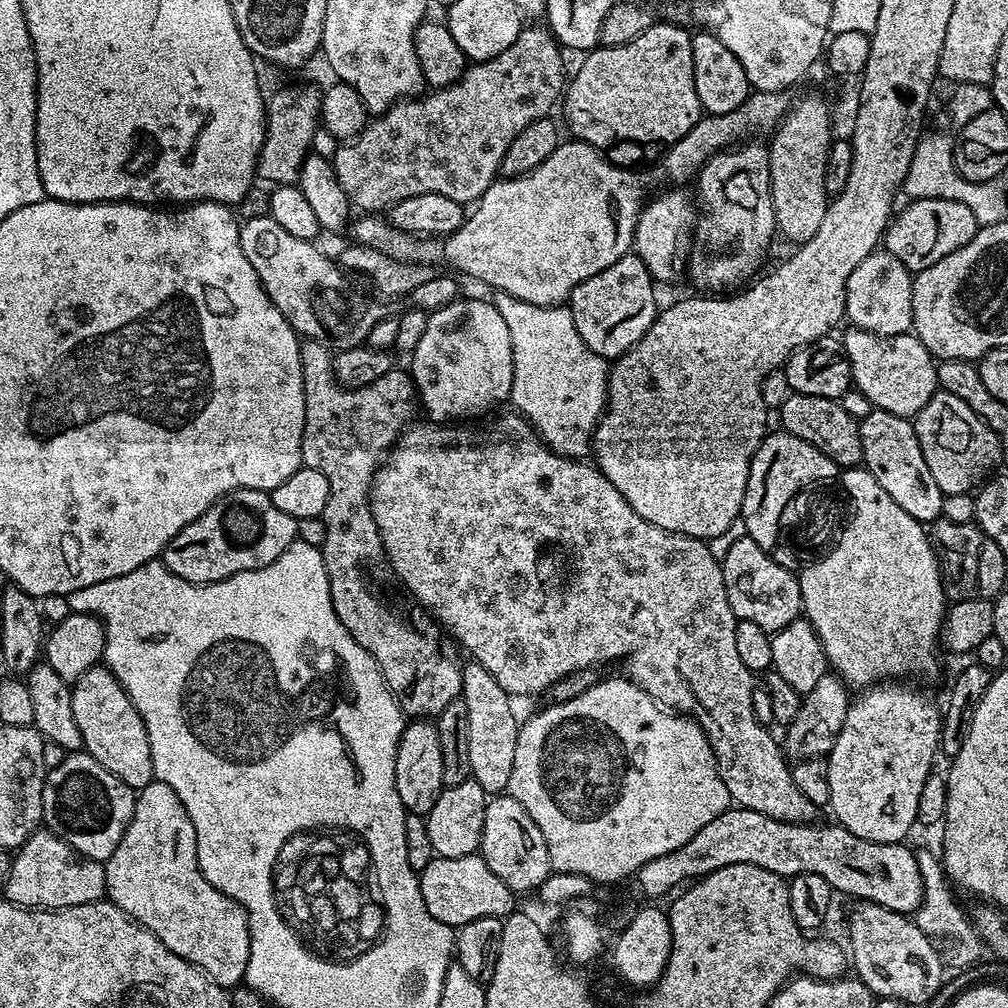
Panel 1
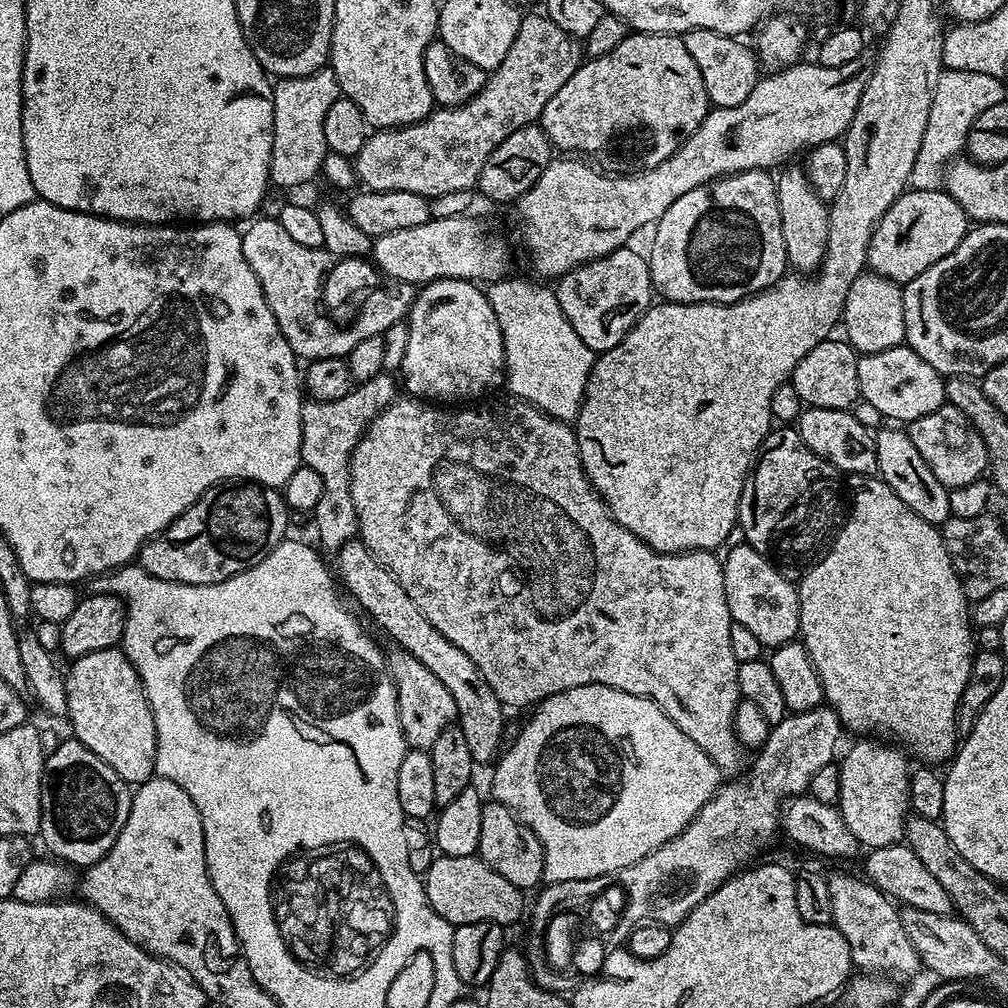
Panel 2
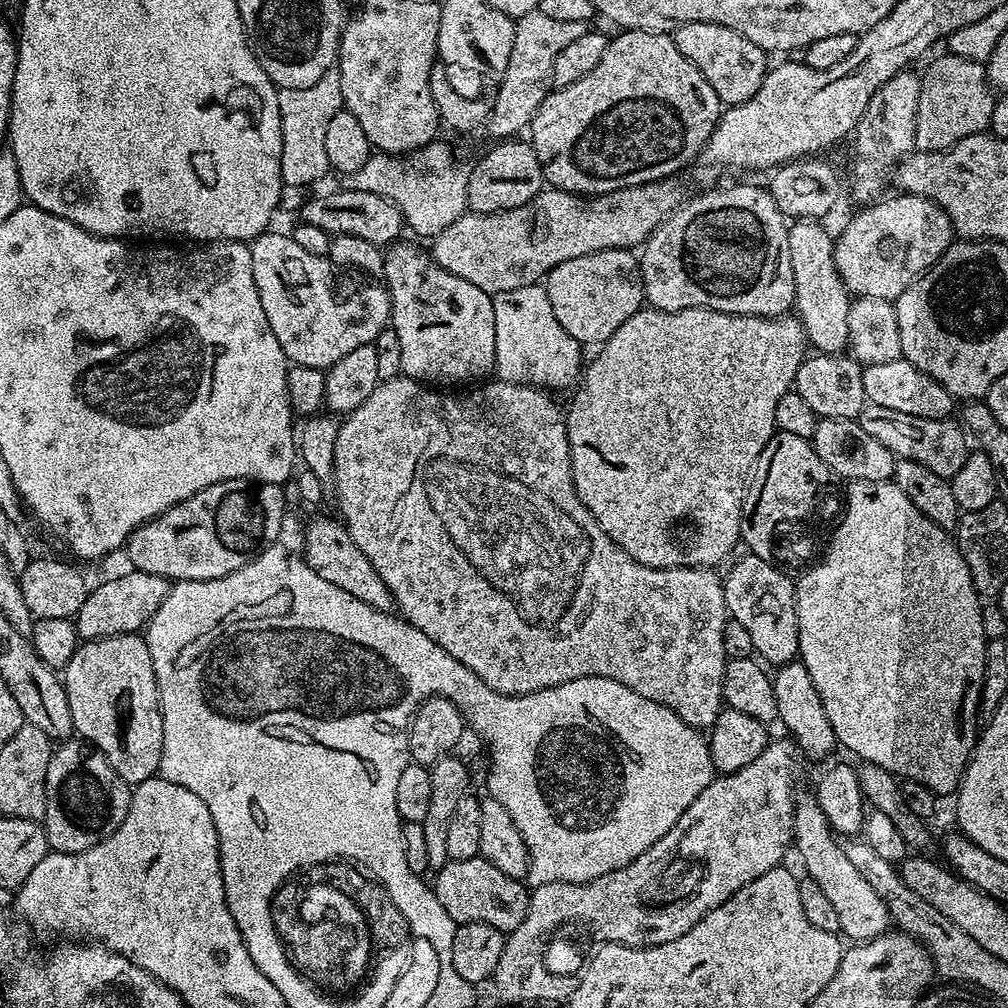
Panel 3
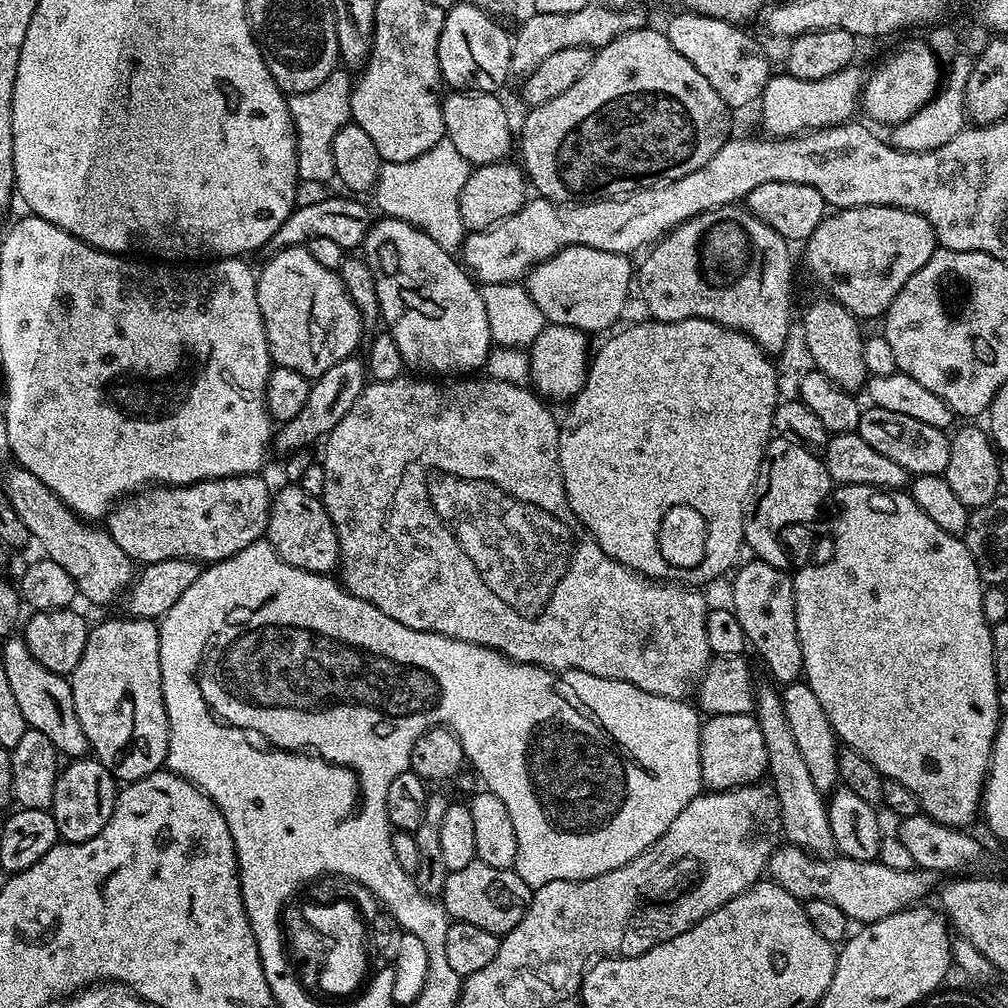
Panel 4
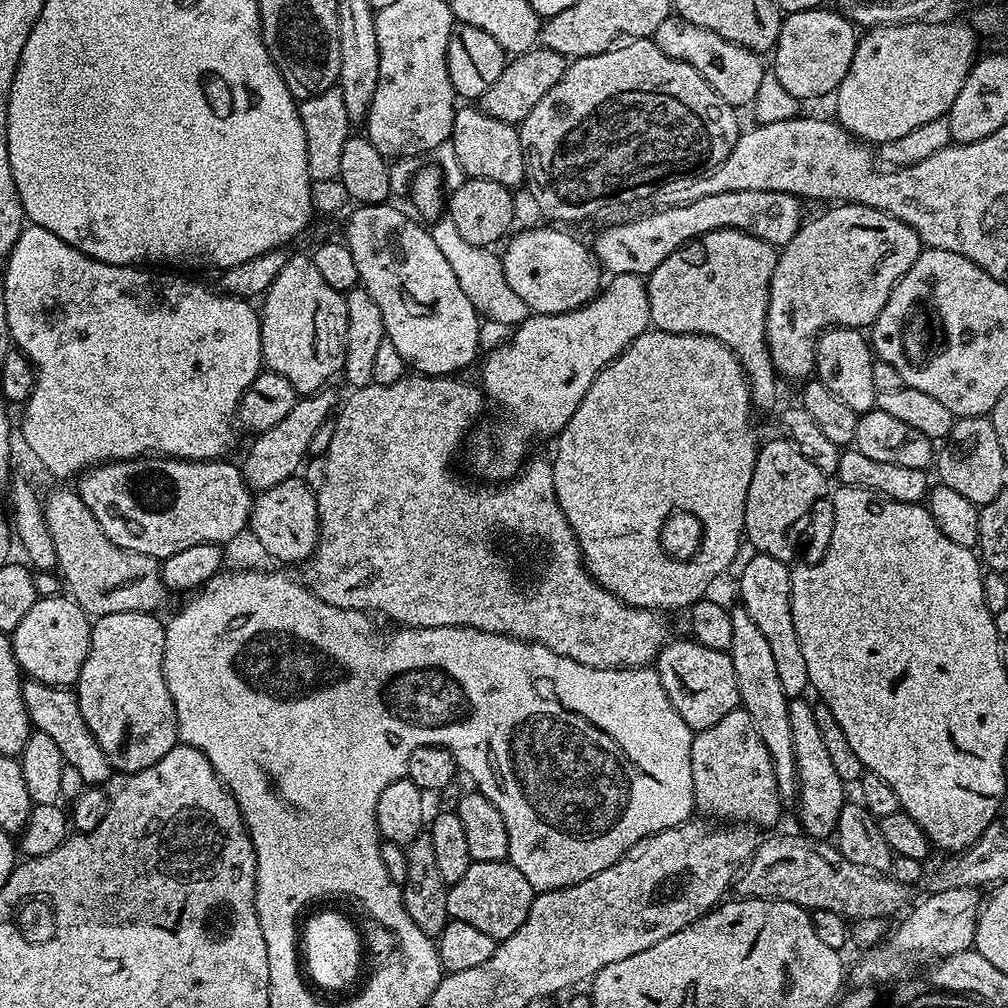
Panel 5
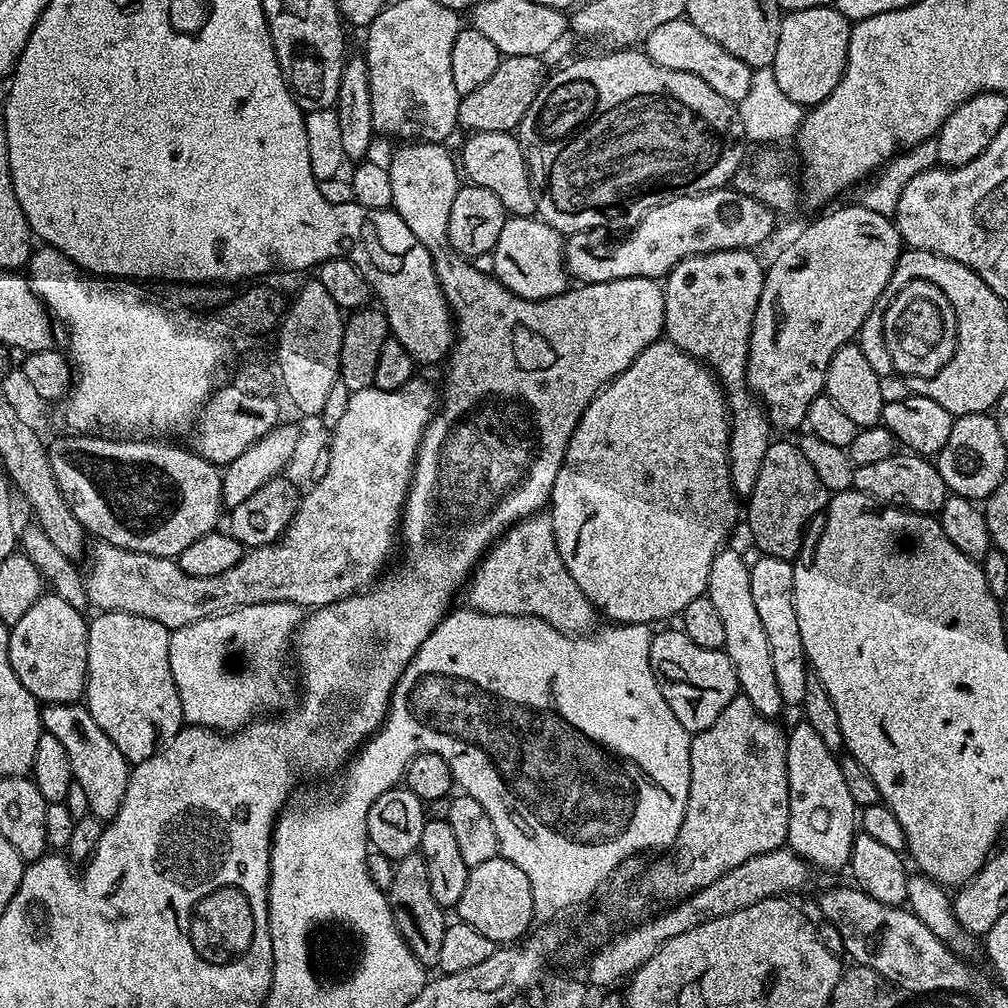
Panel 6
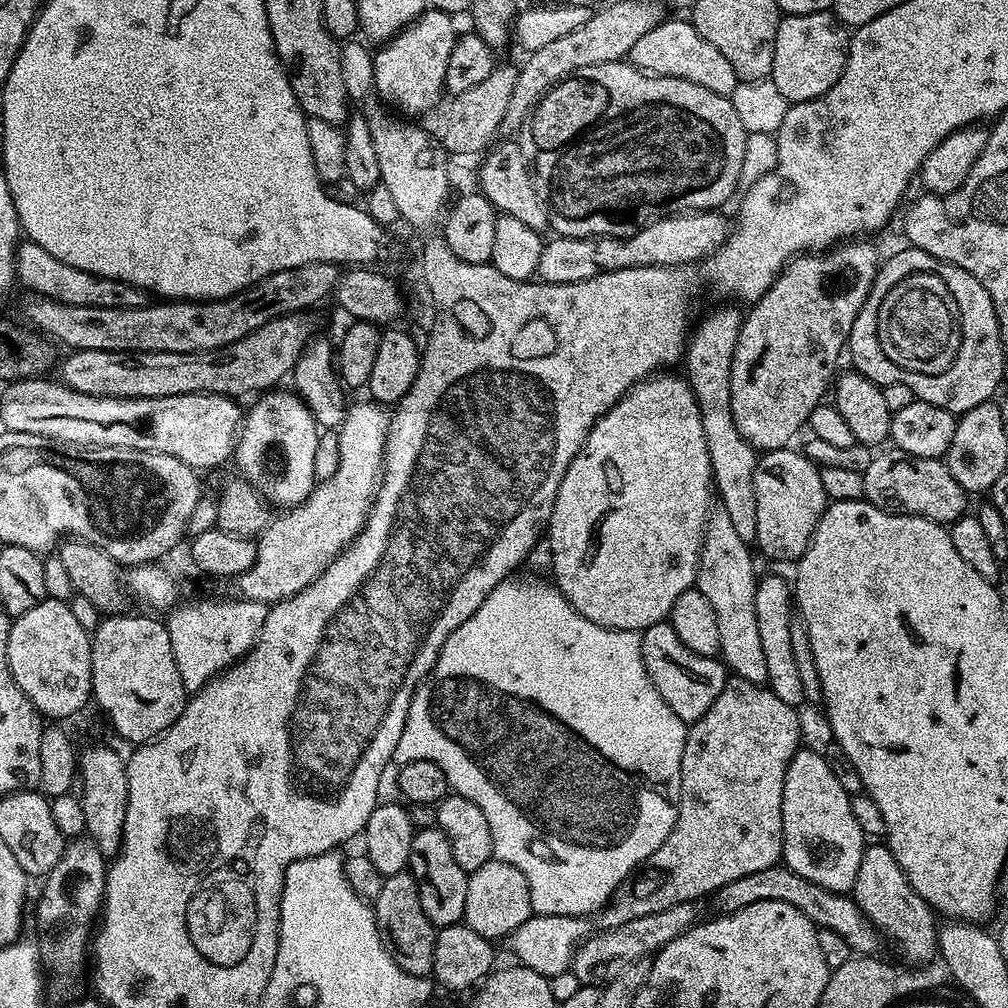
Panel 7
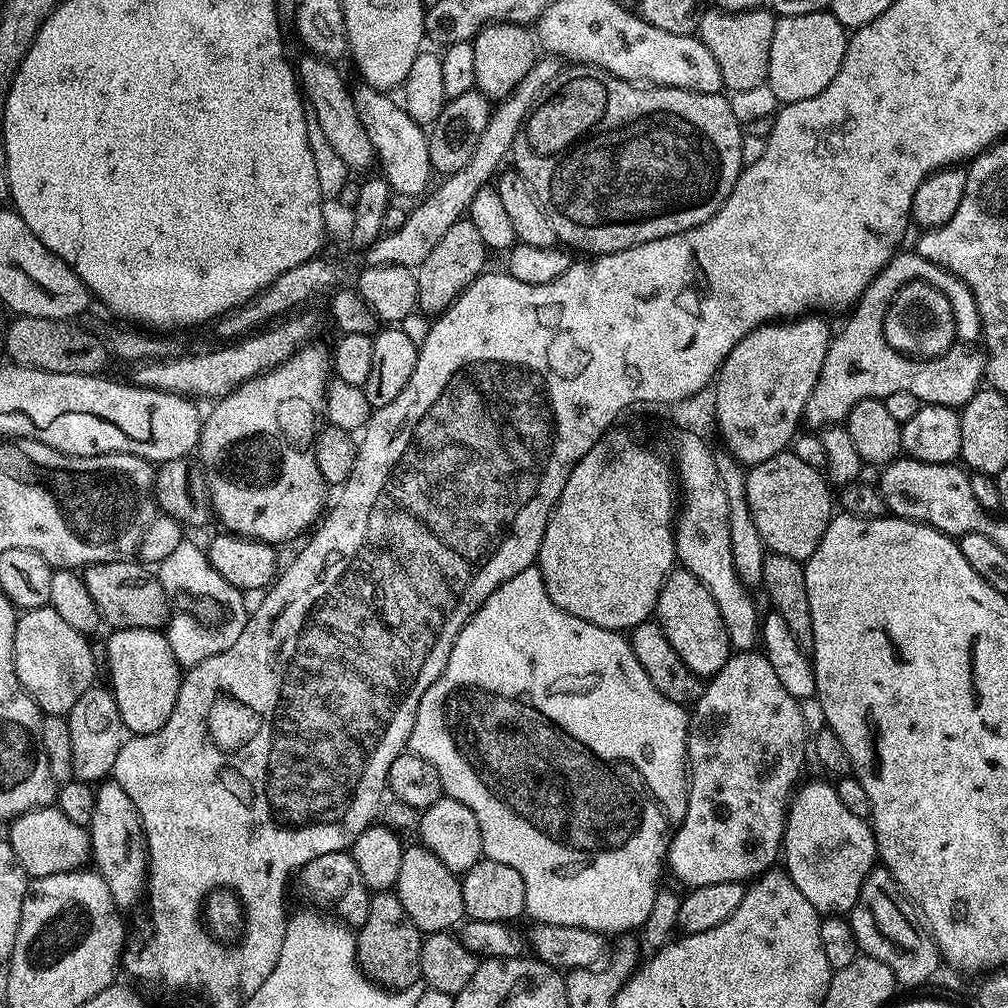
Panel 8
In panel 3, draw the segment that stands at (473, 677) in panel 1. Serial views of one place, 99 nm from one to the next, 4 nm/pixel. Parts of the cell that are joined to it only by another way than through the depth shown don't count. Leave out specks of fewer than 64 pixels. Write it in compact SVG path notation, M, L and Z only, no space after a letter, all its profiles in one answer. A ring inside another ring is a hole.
M320 516L308 524L304 532L304 552L302 558L318 574L318 578L326 578L330 586L338 586L338 590L346 590L346 594L354 594L366 606L374 606L374 610L391 613L394 605L390 590L386 590L386 582L378 578L378 572L370 566L370 560L358 546L354 546L354 538L344 528L339 519L331 520L328 516Z

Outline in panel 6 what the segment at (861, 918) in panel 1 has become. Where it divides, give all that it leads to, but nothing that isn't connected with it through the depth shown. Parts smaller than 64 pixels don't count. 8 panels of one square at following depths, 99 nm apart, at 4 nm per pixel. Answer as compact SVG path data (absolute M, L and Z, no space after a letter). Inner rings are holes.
M731 546L721 548L710 566L706 594L710 598L710 602L714 602L714 607L718 609L718 614L722 617L722 630L726 634L726 642L722 650L730 658L730 662L734 662L734 674L740 683L740 692L746 698L750 698L750 706L754 706L754 710L758 710L758 714L776 718L779 717L780 711L785 711L786 706L782 702L782 694L778 690L778 681L774 678L774 665L770 658L770 645L766 638L766 630L758 618L758 609L754 606L754 598L750 595L749 567L749 561L747 559L744 561Z

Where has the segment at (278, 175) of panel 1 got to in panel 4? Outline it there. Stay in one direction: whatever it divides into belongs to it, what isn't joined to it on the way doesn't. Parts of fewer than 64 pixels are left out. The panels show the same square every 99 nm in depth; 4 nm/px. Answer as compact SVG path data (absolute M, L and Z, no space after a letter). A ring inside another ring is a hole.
M337 66L314 90L294 92L287 97L292 125L296 131L296 174L308 184L324 184L336 180L334 170L334 134L352 120L352 86L354 76L349 69Z

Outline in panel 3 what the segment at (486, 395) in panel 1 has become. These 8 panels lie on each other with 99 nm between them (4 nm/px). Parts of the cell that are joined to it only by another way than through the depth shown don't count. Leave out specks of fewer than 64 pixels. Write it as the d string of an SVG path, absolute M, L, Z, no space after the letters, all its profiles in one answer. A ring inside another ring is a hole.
M393 242L387 245L382 277L388 289L388 297L392 300L390 326L398 334L398 343L402 346L401 373L421 382L476 379L479 381L487 377L496 367L492 297L478 290L474 282L466 282L466 278L458 278L450 274L450 270L438 266L438 262L433 260L425 249L423 252L416 244L404 243Z

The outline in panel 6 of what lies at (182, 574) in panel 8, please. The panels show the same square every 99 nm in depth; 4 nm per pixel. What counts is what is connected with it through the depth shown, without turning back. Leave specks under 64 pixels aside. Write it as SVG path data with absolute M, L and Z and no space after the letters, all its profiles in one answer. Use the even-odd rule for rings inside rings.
M266 602L254 606L242 606L232 612L223 612L221 616L211 616L205 620L199 620L193 624L187 624L185 628L177 628L171 633L170 642L170 674L174 674L174 686L178 686L178 698L182 702L182 714L189 725L210 728L221 734L231 734L253 720L263 717L265 714L276 714L279 708L287 709L293 703L292 684L284 673L284 651L289 651L290 641L302 619L302 610L296 604L286 602Z

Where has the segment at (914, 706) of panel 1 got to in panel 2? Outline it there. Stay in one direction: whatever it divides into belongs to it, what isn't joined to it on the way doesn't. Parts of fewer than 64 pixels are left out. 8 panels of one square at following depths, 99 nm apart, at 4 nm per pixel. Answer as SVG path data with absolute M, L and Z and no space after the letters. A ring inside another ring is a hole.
M860 738L845 754L840 765L840 798L838 807L850 834L865 849L898 844L904 838L904 821L910 815L908 806L909 757L899 747L879 744L876 738Z

